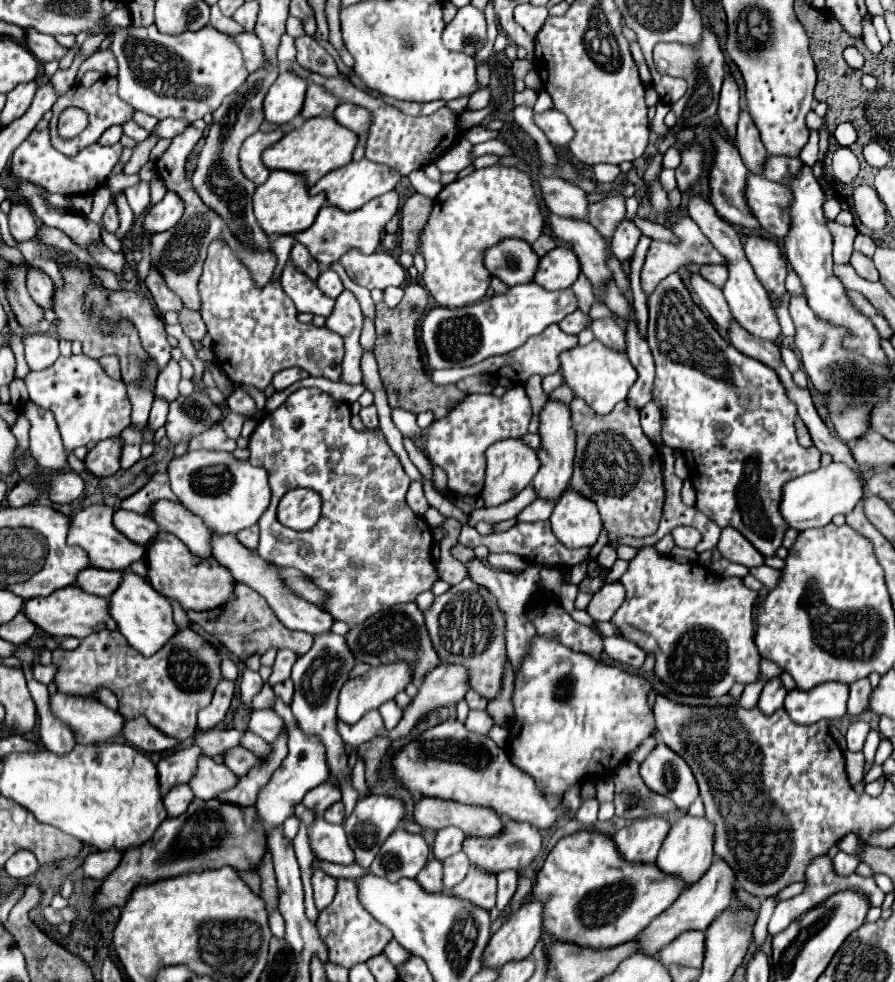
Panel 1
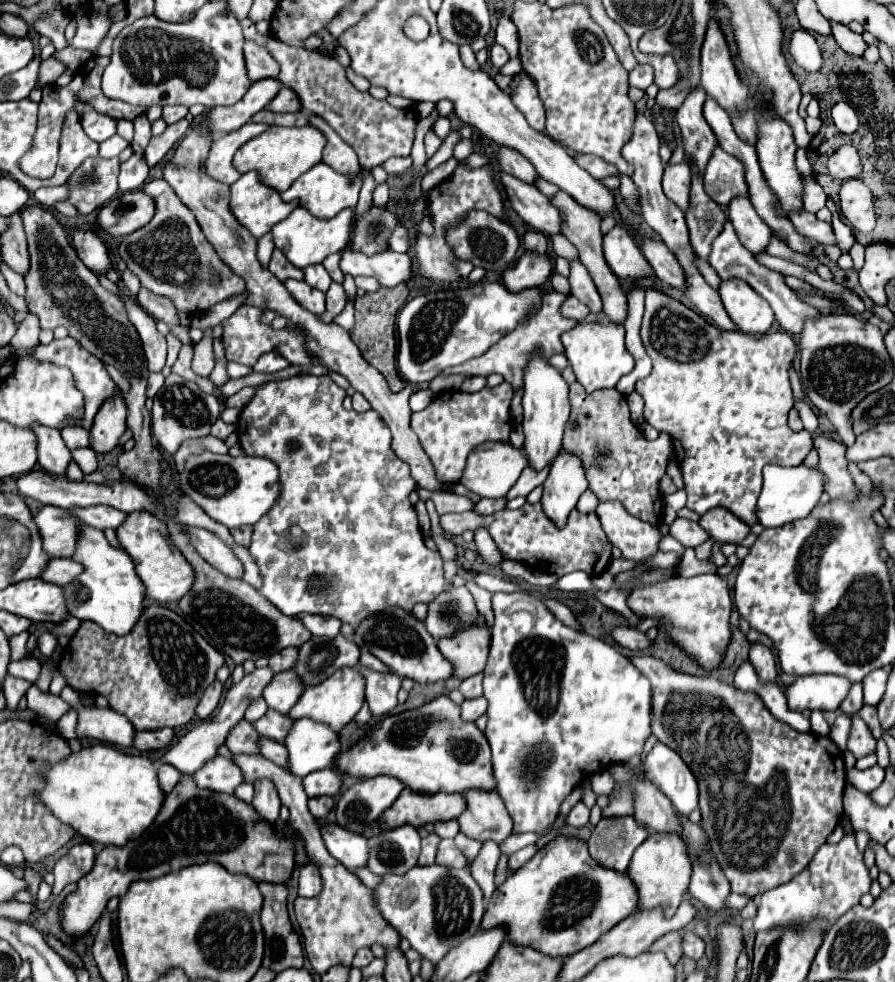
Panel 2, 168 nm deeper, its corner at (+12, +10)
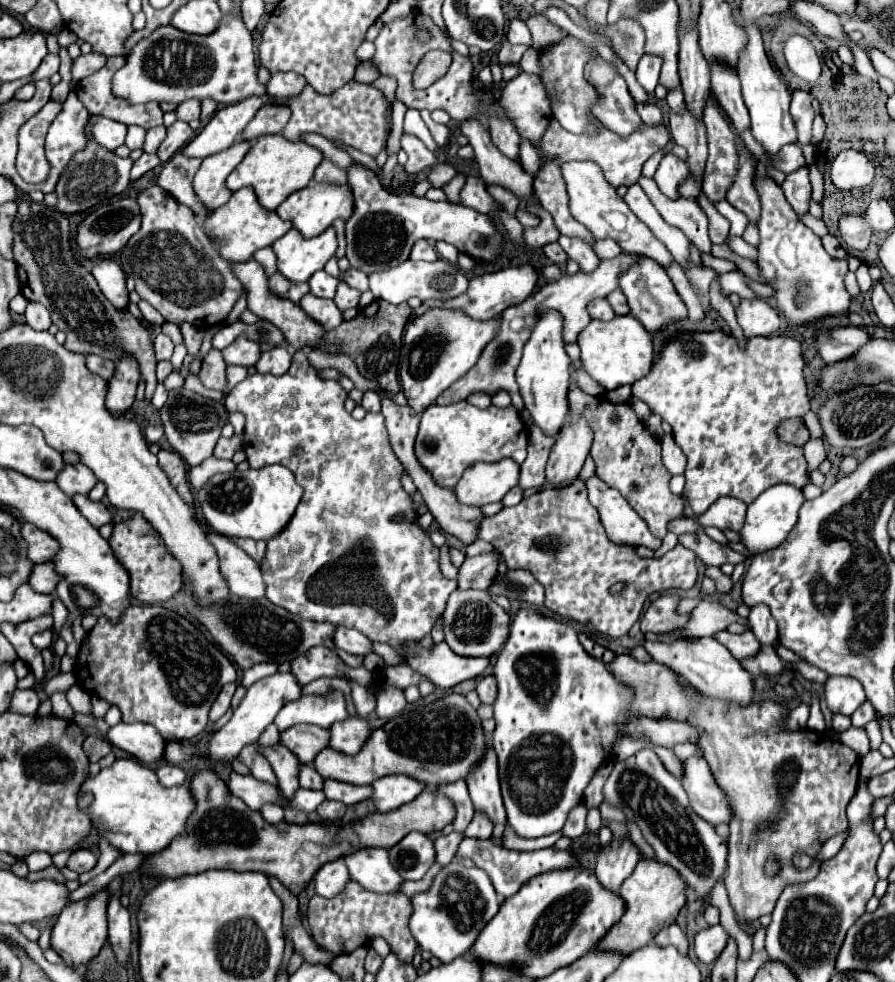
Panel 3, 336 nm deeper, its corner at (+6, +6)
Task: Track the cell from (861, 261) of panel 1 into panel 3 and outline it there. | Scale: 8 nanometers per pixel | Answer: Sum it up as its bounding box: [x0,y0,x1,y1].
[782,168,810,216]

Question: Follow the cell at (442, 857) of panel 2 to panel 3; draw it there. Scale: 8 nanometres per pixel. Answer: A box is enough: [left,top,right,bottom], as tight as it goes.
[456,838,580,898]

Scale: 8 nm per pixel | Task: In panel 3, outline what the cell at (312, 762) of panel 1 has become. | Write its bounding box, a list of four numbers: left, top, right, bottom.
[328,716,372,754]

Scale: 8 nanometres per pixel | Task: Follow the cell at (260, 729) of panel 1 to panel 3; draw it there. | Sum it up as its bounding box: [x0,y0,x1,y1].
[280,724,330,764]

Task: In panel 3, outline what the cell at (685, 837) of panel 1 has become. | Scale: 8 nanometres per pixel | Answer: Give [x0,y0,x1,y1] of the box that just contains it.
[596,858,686,952]

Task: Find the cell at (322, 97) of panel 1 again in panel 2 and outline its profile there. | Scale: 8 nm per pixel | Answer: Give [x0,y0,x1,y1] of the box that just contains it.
[264,88,300,112]

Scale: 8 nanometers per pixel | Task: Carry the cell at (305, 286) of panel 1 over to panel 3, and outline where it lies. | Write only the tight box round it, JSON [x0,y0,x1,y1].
[300,294,342,330]

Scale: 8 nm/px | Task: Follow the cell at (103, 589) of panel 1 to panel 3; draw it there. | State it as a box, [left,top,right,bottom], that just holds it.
[30,562,62,594]

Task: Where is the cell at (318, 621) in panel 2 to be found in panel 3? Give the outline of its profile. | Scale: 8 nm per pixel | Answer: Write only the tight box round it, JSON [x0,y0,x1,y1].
[334,626,370,654]

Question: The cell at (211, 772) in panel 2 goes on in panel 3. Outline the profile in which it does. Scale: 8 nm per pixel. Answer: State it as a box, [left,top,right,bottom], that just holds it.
[226,772,278,810]

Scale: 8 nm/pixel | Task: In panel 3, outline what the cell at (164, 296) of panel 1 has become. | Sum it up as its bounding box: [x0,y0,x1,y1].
[178,324,204,356]

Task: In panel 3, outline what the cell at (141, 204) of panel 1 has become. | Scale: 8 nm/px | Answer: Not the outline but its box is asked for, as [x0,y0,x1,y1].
[130,154,160,182]

